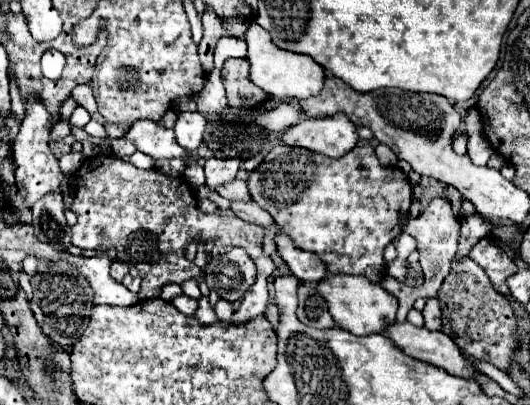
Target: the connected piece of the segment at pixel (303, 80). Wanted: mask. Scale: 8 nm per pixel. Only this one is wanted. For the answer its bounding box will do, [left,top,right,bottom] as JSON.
[246,22,326,100]

